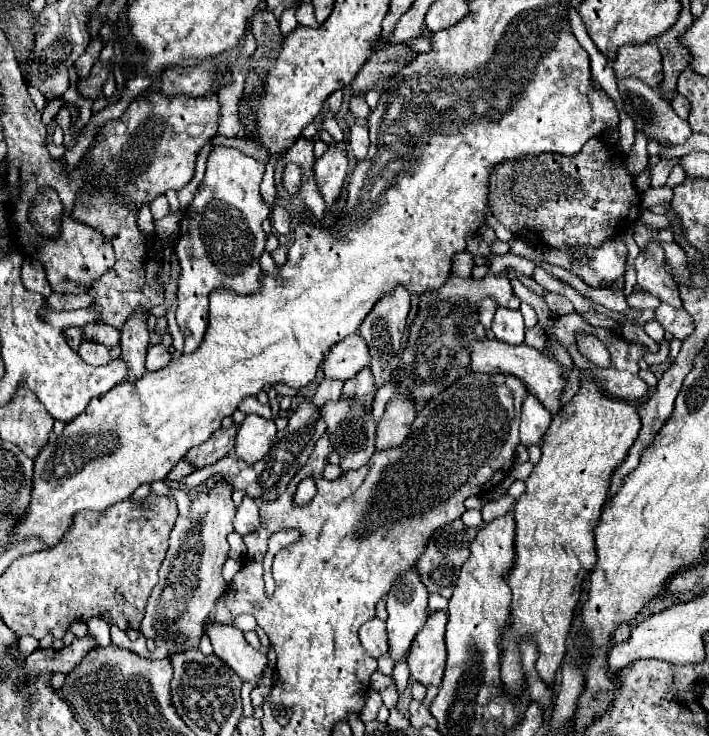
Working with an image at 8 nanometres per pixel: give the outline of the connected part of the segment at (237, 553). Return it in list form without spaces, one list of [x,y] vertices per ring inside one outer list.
[[[231,532],[231,534],[227,536],[227,542],[229,542],[229,546],[231,546],[231,550],[229,550],[229,558],[233,558],[233,560],[241,560],[241,556],[245,554],[243,538],[241,538],[239,534]]]

